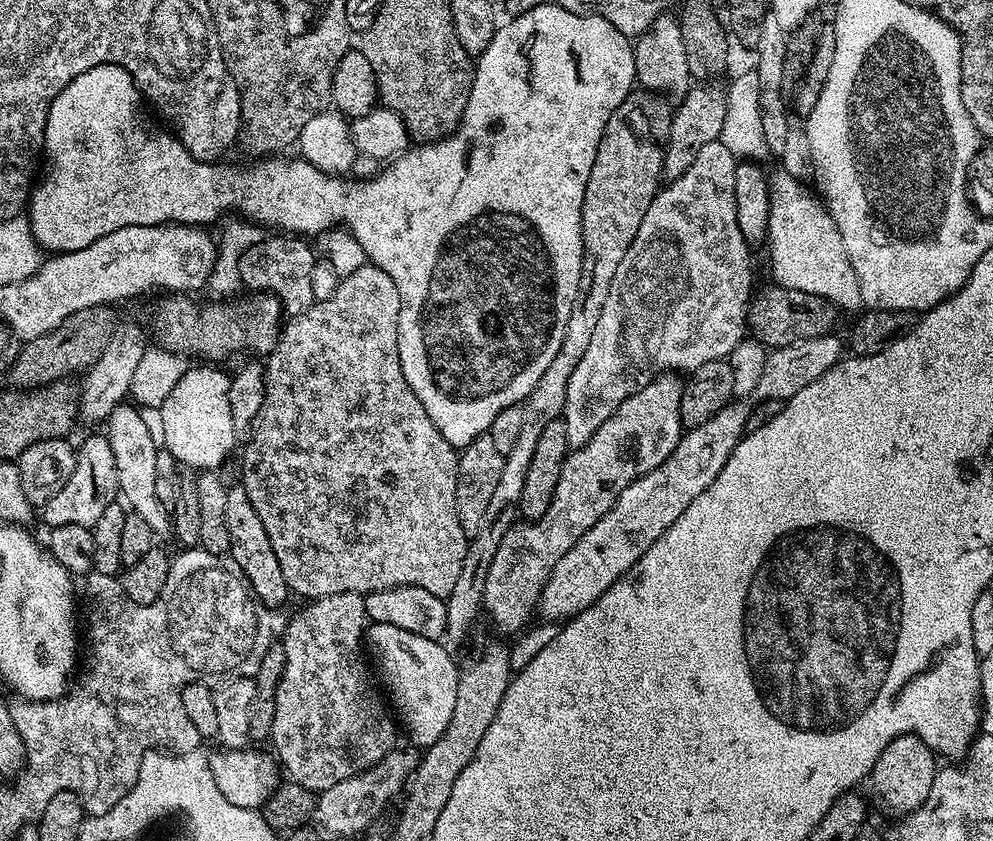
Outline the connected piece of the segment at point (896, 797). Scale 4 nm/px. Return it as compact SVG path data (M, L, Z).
M913 732L894 738L882 750L878 762L872 768L870 783L876 800L895 818L903 818L909 812L918 810L922 802L926 802L926 794L930 794L930 786L934 786L934 778L938 771L937 757L931 748L922 742Z

